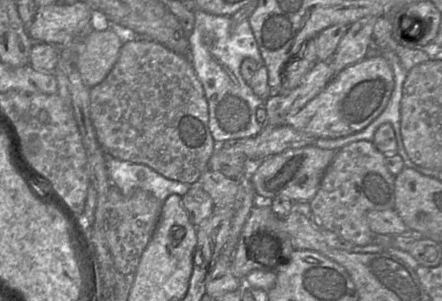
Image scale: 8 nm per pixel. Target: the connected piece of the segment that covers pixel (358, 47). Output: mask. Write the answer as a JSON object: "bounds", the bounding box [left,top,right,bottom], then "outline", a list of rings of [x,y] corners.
{"bounds":[329,16,378,76],"outline":[[[366,16],[348,27],[329,61],[334,76],[370,54],[371,35],[378,18]]]}

